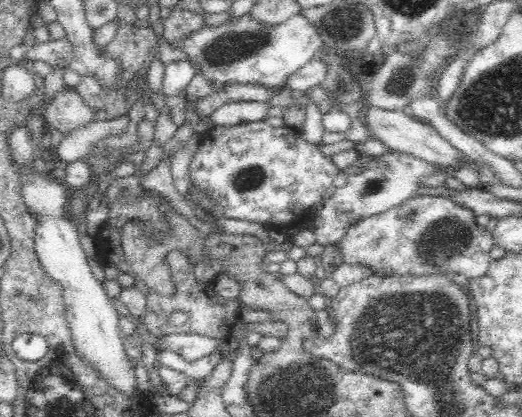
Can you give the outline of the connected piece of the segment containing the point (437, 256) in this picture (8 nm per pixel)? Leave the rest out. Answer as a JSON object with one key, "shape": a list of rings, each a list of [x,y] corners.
{"shape":[[[422,195],[408,199],[389,211],[372,215],[348,227],[344,237],[335,244],[341,251],[341,260],[346,265],[365,265],[372,274],[392,272],[392,276],[422,276],[440,272],[448,277],[452,274],[466,276],[468,281],[486,275],[492,259],[489,251],[494,245],[492,233],[477,223],[477,216],[468,207],[463,207],[449,197]]]}

